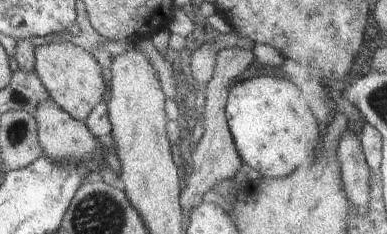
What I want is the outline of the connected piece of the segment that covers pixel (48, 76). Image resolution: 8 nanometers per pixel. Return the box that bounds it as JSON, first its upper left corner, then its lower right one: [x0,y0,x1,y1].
[34,41,107,122]

